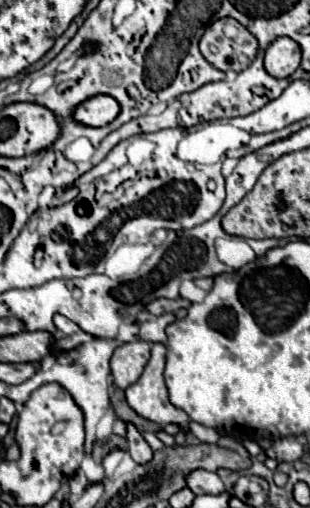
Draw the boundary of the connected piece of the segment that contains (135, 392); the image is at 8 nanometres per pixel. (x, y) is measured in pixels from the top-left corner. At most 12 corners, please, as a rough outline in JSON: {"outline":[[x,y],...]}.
{"outline":[[152,344],[150,360],[128,404],[158,424],[188,428],[188,416],[168,400],[164,344]]}

